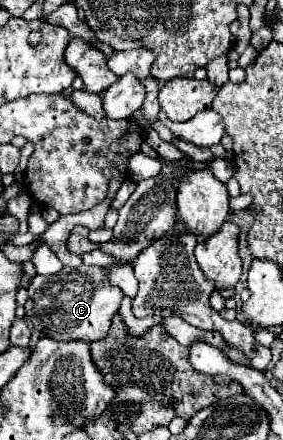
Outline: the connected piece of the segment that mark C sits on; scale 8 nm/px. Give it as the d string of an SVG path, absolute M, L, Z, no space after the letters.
M64 267L60 273L56 275L36 275L30 285L28 285L28 301L26 301L26 319L28 323L34 325L34 329L38 329L42 335L50 337L50 339L58 339L58 341L100 341L108 335L110 327L112 327L112 317L118 313L120 301L122 301L122 291L118 291L118 287L110 287L110 283L106 283L106 267L78 267L76 271L72 267Z

